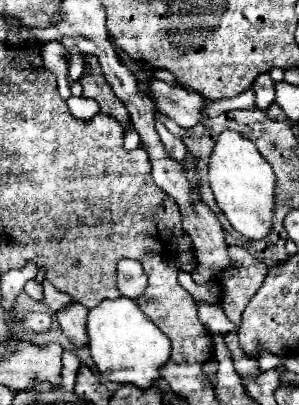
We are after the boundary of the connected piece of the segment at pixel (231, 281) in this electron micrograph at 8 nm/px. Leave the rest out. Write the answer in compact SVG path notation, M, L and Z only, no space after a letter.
M230 246L228 248L232 256L232 272L224 272L224 280L218 280L222 288L220 296L220 306L224 308L228 320L232 324L240 324L240 316L244 308L248 306L250 298L256 294L256 290L262 286L268 266L260 260L256 260L248 250L240 246Z

